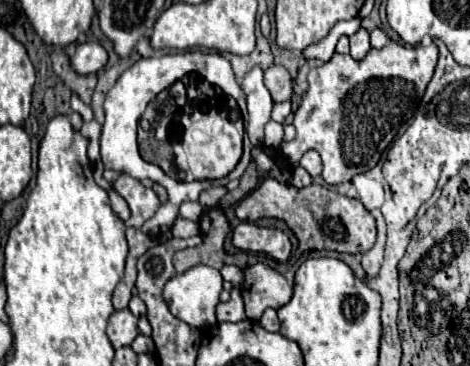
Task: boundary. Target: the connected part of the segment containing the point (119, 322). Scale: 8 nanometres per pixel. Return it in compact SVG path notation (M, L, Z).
M127 308L111 314L109 324L107 324L107 336L109 336L115 350L123 348L123 346L129 346L135 340L137 334L139 334L137 318Z

